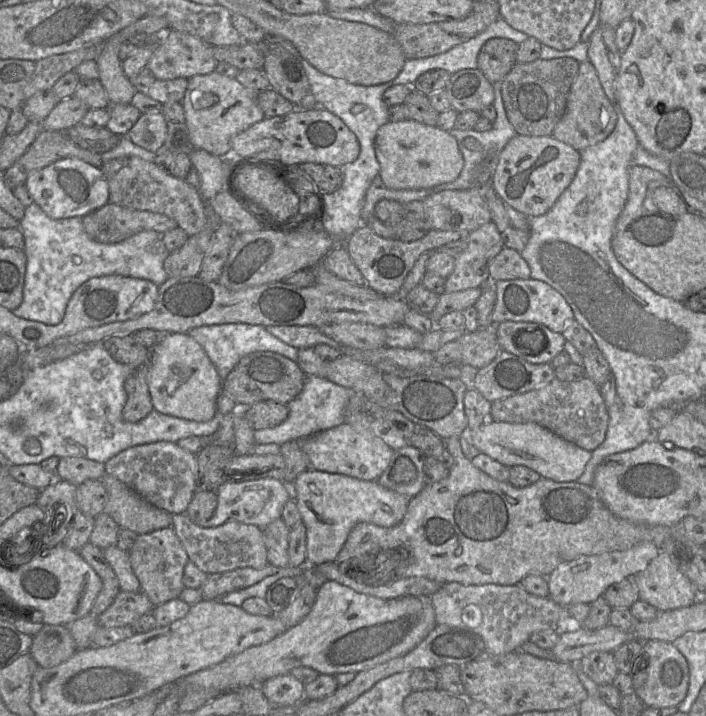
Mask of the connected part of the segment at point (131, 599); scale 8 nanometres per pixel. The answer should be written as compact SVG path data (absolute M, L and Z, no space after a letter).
M122 592L110 607L97 617L99 627L115 628L132 626L142 615L153 611L154 606L142 592Z

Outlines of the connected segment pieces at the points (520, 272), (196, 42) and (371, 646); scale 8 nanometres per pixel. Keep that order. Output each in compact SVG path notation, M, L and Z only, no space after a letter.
M504 247L489 266L490 281L529 279L530 268L519 252Z
M171 30L160 38L146 67L158 80L210 74L218 64L213 48L193 35Z
M327 580L316 590L316 598L309 614L299 623L264 644L252 646L172 684L227 693L244 687L260 686L299 666L333 676L359 673L407 654L436 625L434 608L428 597L405 595L382 599Z

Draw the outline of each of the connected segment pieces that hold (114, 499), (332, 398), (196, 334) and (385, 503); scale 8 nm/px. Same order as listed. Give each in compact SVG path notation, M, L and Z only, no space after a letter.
M105 474L101 480L108 493L103 511L121 529L140 535L172 526L172 514L150 504L116 477Z
M307 375L301 393L290 403L287 419L273 428L254 431L256 444L275 443L282 445L292 440L302 440L345 422L345 410L353 391L325 377Z
M248 323L204 325L190 329L188 334L203 347L211 362L216 367L219 376L222 379L222 387L223 380L227 377L237 362L245 355L254 352L272 351L284 355L293 361L297 361L298 359L298 348L290 346L270 334L263 325Z
M309 468L294 481L296 503L306 527L307 563L317 566L334 562L352 528L360 522L392 527L402 521L411 498L381 486L338 473Z

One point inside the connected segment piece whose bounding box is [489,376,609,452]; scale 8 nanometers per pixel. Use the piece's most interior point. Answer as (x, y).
(575, 410)

